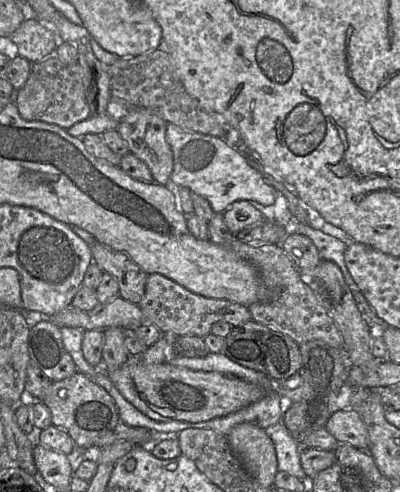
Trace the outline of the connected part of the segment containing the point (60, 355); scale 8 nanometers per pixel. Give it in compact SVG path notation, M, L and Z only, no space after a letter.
M34 319L33 323L28 346L30 363L51 382L77 373L77 367L63 345L61 328L49 319Z

